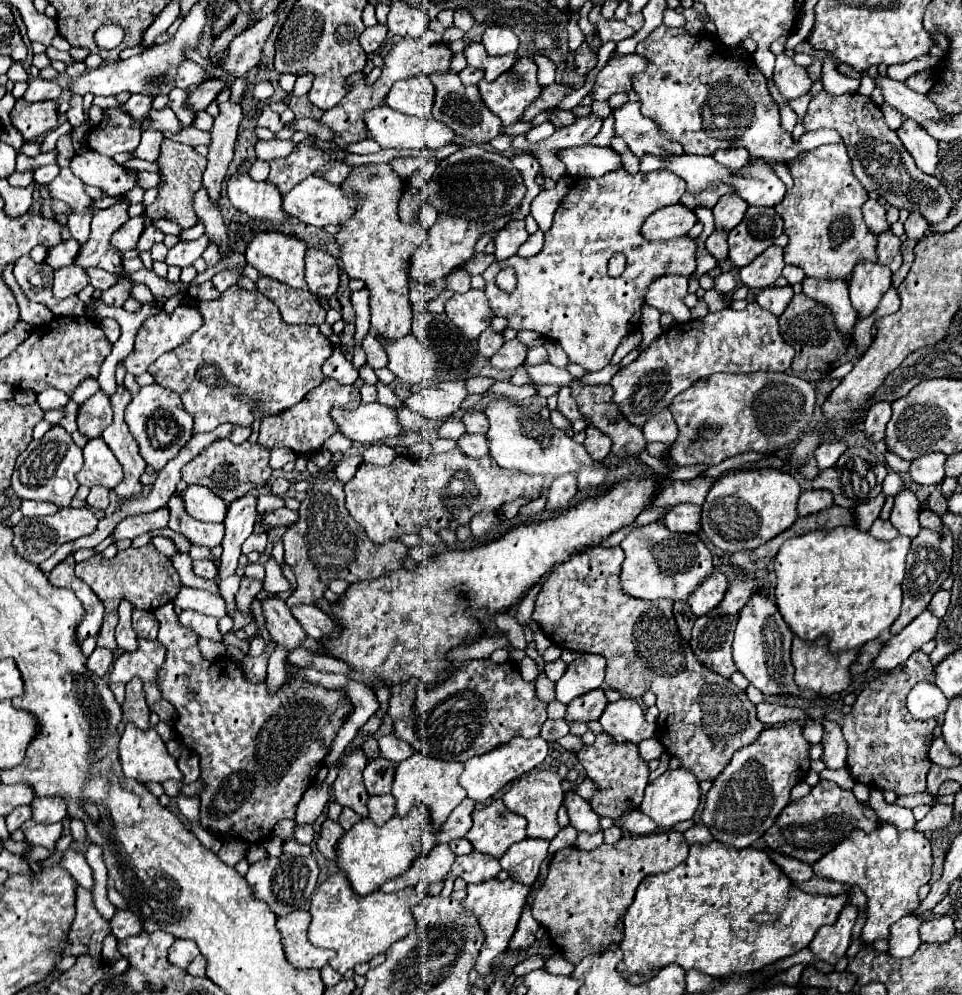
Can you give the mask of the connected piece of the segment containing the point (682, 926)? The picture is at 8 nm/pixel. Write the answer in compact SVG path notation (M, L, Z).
M713 842L707 846L693 844L683 864L679 864L669 872L645 876L641 880L635 892L635 900L625 914L625 930L623 940L619 944L619 948L623 950L623 960L617 964L617 972L623 978L631 974L651 976L657 970L665 968L667 964L679 964L683 970L699 970L715 978L757 972L767 964L773 964L781 958L793 956L795 952L807 948L821 926L833 924L837 920L845 902L847 902L845 894L815 896L801 892L767 858L767 852L759 848L749 846L735 850L721 842Z

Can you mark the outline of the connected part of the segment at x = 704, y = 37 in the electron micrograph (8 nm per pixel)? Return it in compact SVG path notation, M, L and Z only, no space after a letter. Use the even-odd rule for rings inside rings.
M659 26L643 42L637 44L635 52L651 62L651 66L641 72L641 76L633 78L633 90L639 96L641 114L651 118L665 138L679 142L685 154L711 156L719 148L745 148L753 158L789 162L797 158L801 150L811 150L821 144L841 140L833 130L817 130L805 132L799 144L793 142L791 134L781 128L779 108L767 90L767 78L763 76L763 72L751 60L737 62L727 58L729 52L725 52L723 44L719 44L717 52L709 50L709 34L705 32L691 36L683 28Z

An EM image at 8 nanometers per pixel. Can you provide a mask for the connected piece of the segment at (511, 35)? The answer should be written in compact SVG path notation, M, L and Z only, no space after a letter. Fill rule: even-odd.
M489 26L483 32L483 46L491 56L501 56L509 52L517 52L519 38L511 28L505 26Z

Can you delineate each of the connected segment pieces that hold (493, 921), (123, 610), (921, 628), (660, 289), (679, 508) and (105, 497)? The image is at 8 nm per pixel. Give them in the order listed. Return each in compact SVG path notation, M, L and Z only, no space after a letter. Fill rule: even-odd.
M487 880L487 882L481 882L481 884L469 884L467 888L467 898L461 902L463 908L471 910L473 916L477 918L483 934L485 934L485 942L481 946L481 952L479 952L479 958L477 958L477 964L475 964L475 970L479 972L479 978L485 978L489 972L491 972L491 964L493 960L507 950L507 944L511 940L511 936L515 934L517 930L517 924L519 924L519 918L521 918L521 912L525 908L525 898L529 894L531 886L523 886L515 880Z
M125 600L119 604L119 624L117 624L115 636L117 636L119 650L123 650L123 652L137 650L137 634L131 628L131 610L133 610L133 606Z
M929 610L921 612L917 618L913 618L913 622L909 622L909 626L905 626L897 636L891 636L883 644L881 652L871 662L871 668L883 670L883 672L897 668L925 642L935 638L937 626L939 626L939 618L935 618Z
M663 276L661 280L655 280L649 286L645 300L661 314L671 314L677 322L687 322L687 306L683 302L685 296L687 296L685 276Z
M677 504L667 510L663 518L659 518L661 524L665 524L673 532L693 532L697 534L699 530L699 518L701 518L701 508L695 504Z
M103 486L91 488L87 496L87 504L95 510L105 510L109 506L109 488L103 488Z

